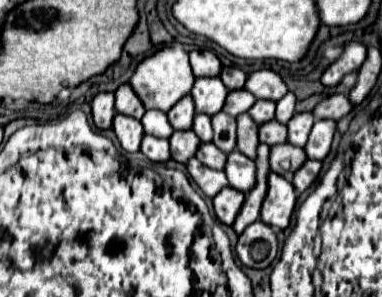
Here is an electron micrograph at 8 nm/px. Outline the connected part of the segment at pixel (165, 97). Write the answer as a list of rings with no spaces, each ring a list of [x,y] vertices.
[[[179,45],[163,47],[155,55],[143,59],[133,69],[133,77],[131,77],[131,87],[141,97],[145,109],[159,109],[163,113],[167,113],[167,109],[171,109],[171,105],[175,105],[175,101],[179,101],[185,95],[189,95],[191,93],[191,85],[195,85],[195,75],[191,71],[189,53],[183,47],[179,47]]]

